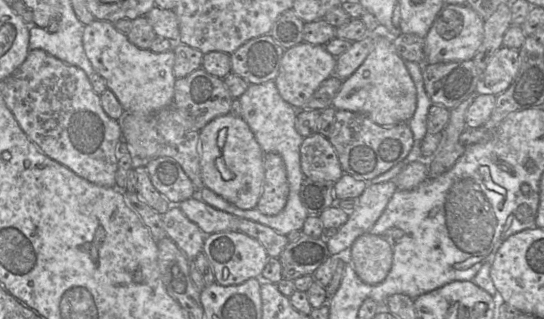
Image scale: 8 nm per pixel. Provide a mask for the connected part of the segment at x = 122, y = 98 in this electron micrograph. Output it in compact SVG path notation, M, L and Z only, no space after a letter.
M97 19L84 27L83 48L95 73L104 79L107 88L115 94L126 113L150 115L173 105L176 77L173 73L174 52L172 49L161 53L141 49L132 44L127 34L117 30L113 23Z

